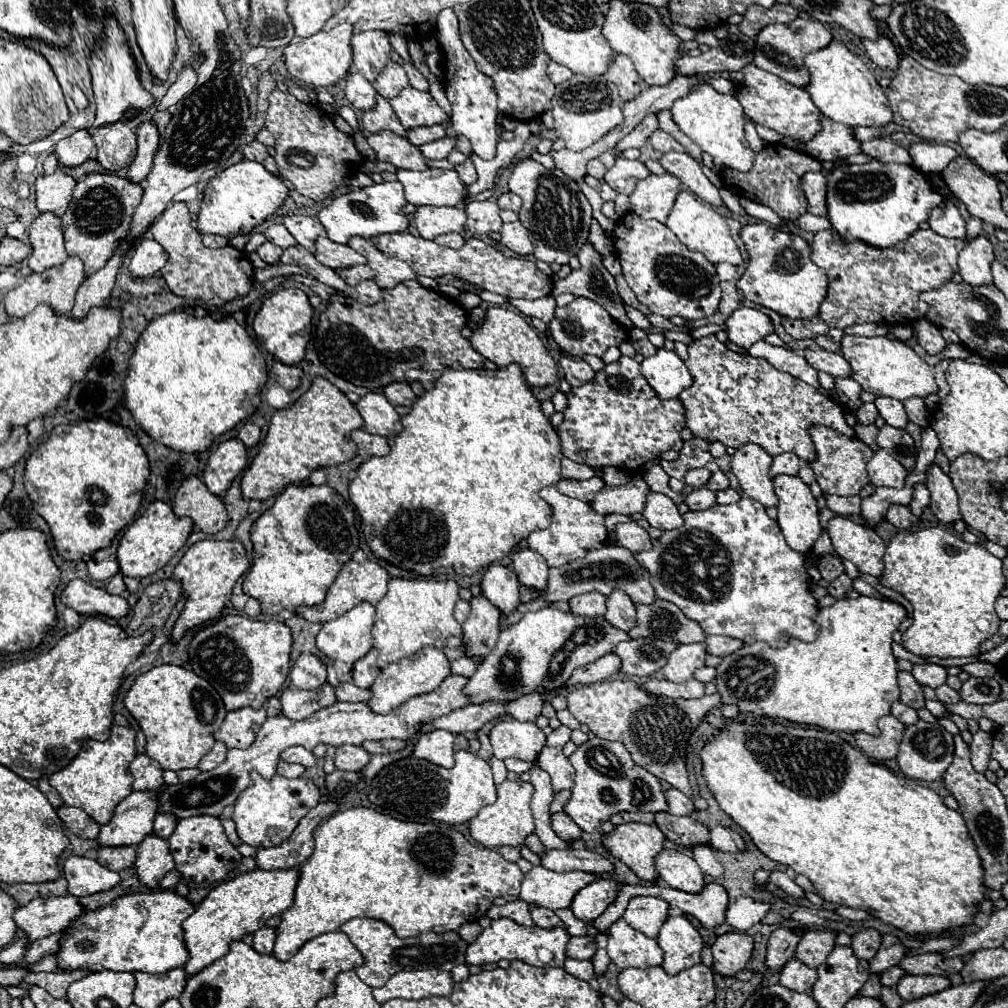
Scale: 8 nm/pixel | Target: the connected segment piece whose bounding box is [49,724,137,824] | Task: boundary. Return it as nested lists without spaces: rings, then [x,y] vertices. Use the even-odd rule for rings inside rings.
[[[111,726],[111,734],[105,742],[85,742],[83,750],[63,770],[49,776],[49,784],[61,794],[67,806],[83,808],[97,824],[107,824],[115,806],[133,792],[133,778],[129,772],[131,760],[137,756],[135,730],[129,726]]]

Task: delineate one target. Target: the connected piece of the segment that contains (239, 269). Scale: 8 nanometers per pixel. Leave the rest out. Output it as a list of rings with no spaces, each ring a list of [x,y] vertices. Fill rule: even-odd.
[[[183,202],[171,204],[151,224],[149,232],[167,252],[167,264],[161,268],[161,276],[175,296],[203,300],[209,306],[225,306],[227,302],[243,298],[249,292],[253,284],[253,266],[247,256],[233,246],[223,246],[217,250],[203,246],[201,234],[195,230],[191,214]]]

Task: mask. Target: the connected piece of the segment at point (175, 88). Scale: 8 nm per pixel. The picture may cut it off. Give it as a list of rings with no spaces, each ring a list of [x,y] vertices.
[[[191,66],[183,68],[183,72],[181,72],[179,78],[177,78],[177,82],[171,84],[171,88],[167,90],[167,94],[165,94],[165,96],[161,98],[161,102],[157,104],[157,110],[167,110],[169,106],[177,104],[187,92],[193,90],[195,82],[197,82],[197,74],[193,72],[193,68],[191,68]]]

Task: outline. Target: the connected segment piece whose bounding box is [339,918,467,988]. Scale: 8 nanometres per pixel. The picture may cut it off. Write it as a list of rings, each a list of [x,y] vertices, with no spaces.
[[[353,918],[339,928],[355,948],[361,952],[365,962],[355,968],[357,976],[371,988],[383,986],[395,972],[401,970],[423,970],[423,968],[439,968],[439,970],[453,970],[457,964],[465,964],[465,950],[467,942],[457,936],[457,932],[425,932],[415,938],[397,938],[395,932],[381,920],[373,918]]]

